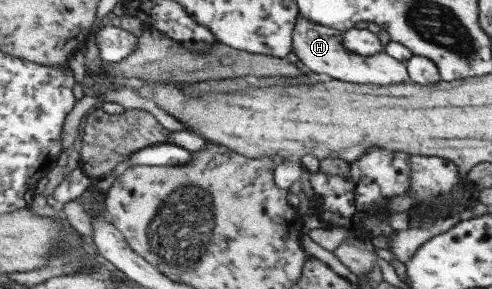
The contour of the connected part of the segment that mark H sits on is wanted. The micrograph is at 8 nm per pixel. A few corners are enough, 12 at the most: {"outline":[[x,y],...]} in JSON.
{"outline":[[304,16],[292,50],[306,70],[378,87],[411,82],[384,52],[354,54],[343,32]]}

